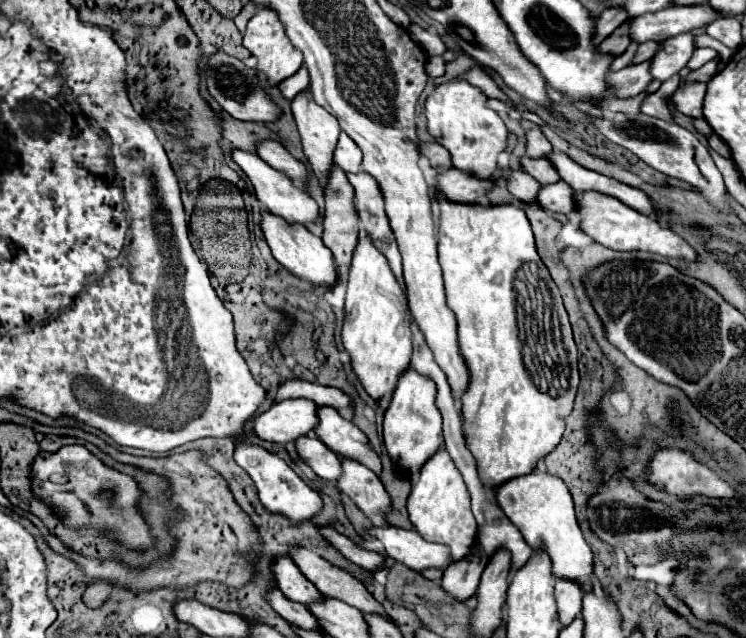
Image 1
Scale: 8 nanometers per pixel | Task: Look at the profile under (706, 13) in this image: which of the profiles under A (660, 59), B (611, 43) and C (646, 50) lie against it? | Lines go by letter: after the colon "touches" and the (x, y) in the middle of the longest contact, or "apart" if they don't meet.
A: touches (674, 35)
B: touches (628, 30)
C: touches (650, 40)

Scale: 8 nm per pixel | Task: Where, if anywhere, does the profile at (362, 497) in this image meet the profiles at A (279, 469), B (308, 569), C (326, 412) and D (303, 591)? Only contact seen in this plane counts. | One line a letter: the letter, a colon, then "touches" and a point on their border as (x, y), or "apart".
A: apart
B: apart
C: touches (360, 463)
D: apart

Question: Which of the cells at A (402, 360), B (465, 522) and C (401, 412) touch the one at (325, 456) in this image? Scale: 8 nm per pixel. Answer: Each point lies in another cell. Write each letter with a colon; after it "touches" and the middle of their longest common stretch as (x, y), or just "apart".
A: apart
B: apart
C: apart

